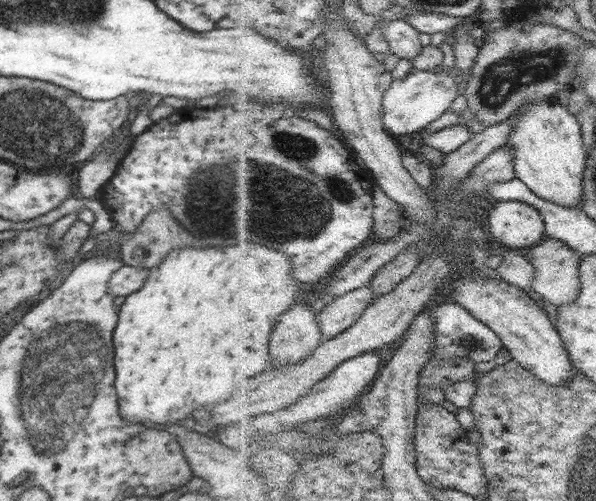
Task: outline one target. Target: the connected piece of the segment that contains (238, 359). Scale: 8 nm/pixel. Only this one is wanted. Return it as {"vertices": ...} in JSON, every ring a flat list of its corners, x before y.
{"vertices":[[233,244,233,246,225,246,225,248,179,247,171,250,171,252,169,252,169,254,161,261,159,266,154,266,150,269,150,273,148,274,147,280,143,283,141,290,137,290,127,296,125,302,119,307,118,322,112,335,112,343,114,346,114,373,116,374,116,377,114,378,114,388,115,393,118,395,118,407,122,420,125,420,127,424,132,425,143,424,147,426,157,426,157,424,159,424,159,426,165,426,165,424,180,423,183,418,191,416,191,412,193,412,195,408,199,408,199,406,211,406,211,404,217,404,217,402,223,403,227,398,229,398,227,402,231,403,230,396,233,395,235,386,241,386,241,382,247,382,247,386,249,386,249,382,253,380,253,376,263,374,263,372,268,370,271,364,273,364,272,350,271,346,269,346,269,342,272,342,272,336,275,334,277,323,279,323,281,317,285,316,286,313,289,313,289,310,291,310,293,305,300,300,300,295,302,294,301,282,295,274,296,269,293,257,287,256,287,254,281,252,281,250,273,250,273,248,269,248,269,246,259,246,259,244]]}

